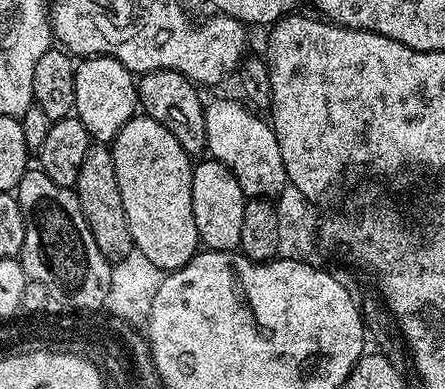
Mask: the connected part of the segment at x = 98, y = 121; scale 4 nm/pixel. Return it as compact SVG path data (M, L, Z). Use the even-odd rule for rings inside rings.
M92 55L83 58L74 68L76 101L73 114L88 129L91 140L98 145L113 144L114 138L133 119L139 110L138 85L135 72L127 69L111 55Z

